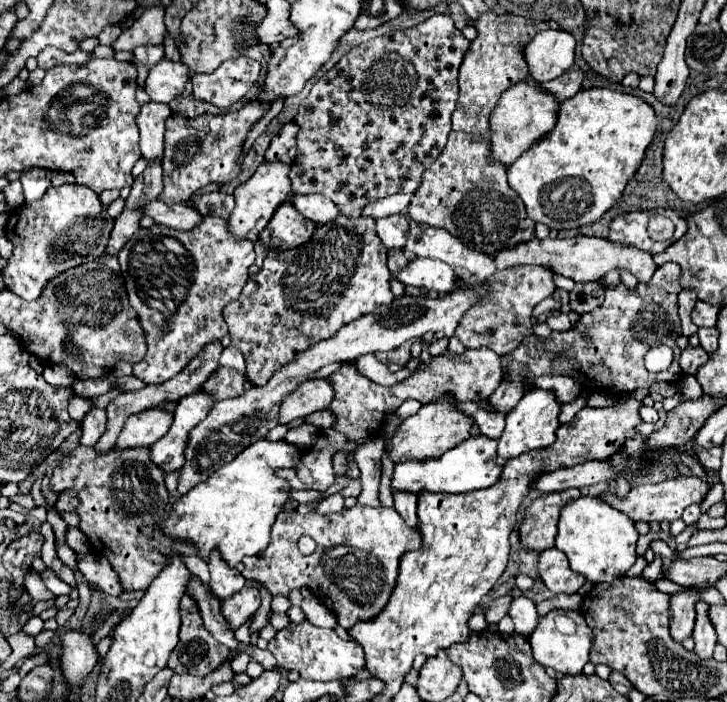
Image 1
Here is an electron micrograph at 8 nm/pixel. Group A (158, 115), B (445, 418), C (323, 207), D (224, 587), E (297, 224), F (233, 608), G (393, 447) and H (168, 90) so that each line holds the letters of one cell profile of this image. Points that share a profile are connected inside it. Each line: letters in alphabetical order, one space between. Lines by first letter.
A
B G
C
D
E
F
H

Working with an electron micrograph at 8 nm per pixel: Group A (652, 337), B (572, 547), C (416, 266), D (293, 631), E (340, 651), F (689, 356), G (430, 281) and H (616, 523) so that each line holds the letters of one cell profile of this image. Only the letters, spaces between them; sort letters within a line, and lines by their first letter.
A
B H
C G
D E
F

